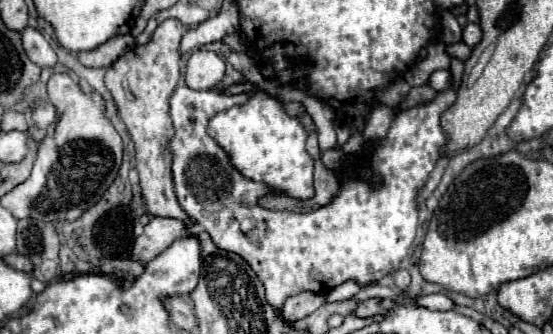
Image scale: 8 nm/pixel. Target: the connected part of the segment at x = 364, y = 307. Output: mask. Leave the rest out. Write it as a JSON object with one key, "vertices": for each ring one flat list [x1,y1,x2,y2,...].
{"vertices":[[371,298,371,300,365,300,359,304,359,308,355,310,357,316,365,318,365,316,373,316,373,314,381,314,383,308,381,308,381,298]]}

